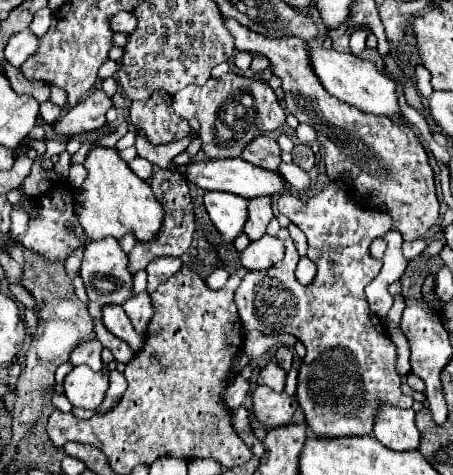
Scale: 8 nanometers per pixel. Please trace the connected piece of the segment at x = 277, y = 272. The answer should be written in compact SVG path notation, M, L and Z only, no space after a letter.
M329 182L323 186L321 192L311 196L307 202L301 202L297 190L285 190L277 198L277 210L279 214L287 216L295 226L303 230L307 236L307 258L315 260L317 264L317 276L313 284L303 286L295 278L295 266L297 266L297 252L285 254L281 264L271 266L269 270L257 272L251 270L243 276L237 292L235 292L235 304L239 310L241 324L247 330L259 330L263 334L275 334L275 332L291 332L293 318L287 316L285 310L299 310L299 342L305 344L307 354L305 362L301 362L301 374L297 378L297 400L299 406L305 412L307 426L315 436L363 436L371 434L373 430L373 414L377 408L377 402L389 402L399 408L411 408L413 398L405 396L401 392L401 378L395 370L397 362L397 348L387 336L383 322L379 316L373 316L369 310L369 304L365 300L365 286L379 274L383 262L375 260L369 254L369 244L391 230L391 216L387 212L371 212L371 208L363 208L347 196L347 188L343 182Z

